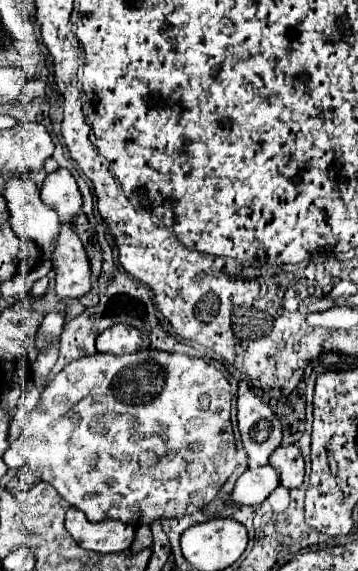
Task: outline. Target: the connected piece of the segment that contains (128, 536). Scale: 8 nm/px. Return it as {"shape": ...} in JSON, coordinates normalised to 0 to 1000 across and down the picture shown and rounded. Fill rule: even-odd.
{"shape":[[[201,886],[184,897],[184,928],[229,960],[302,970],[363,960],[380,925],[330,911],[251,914],[229,893]]]}

